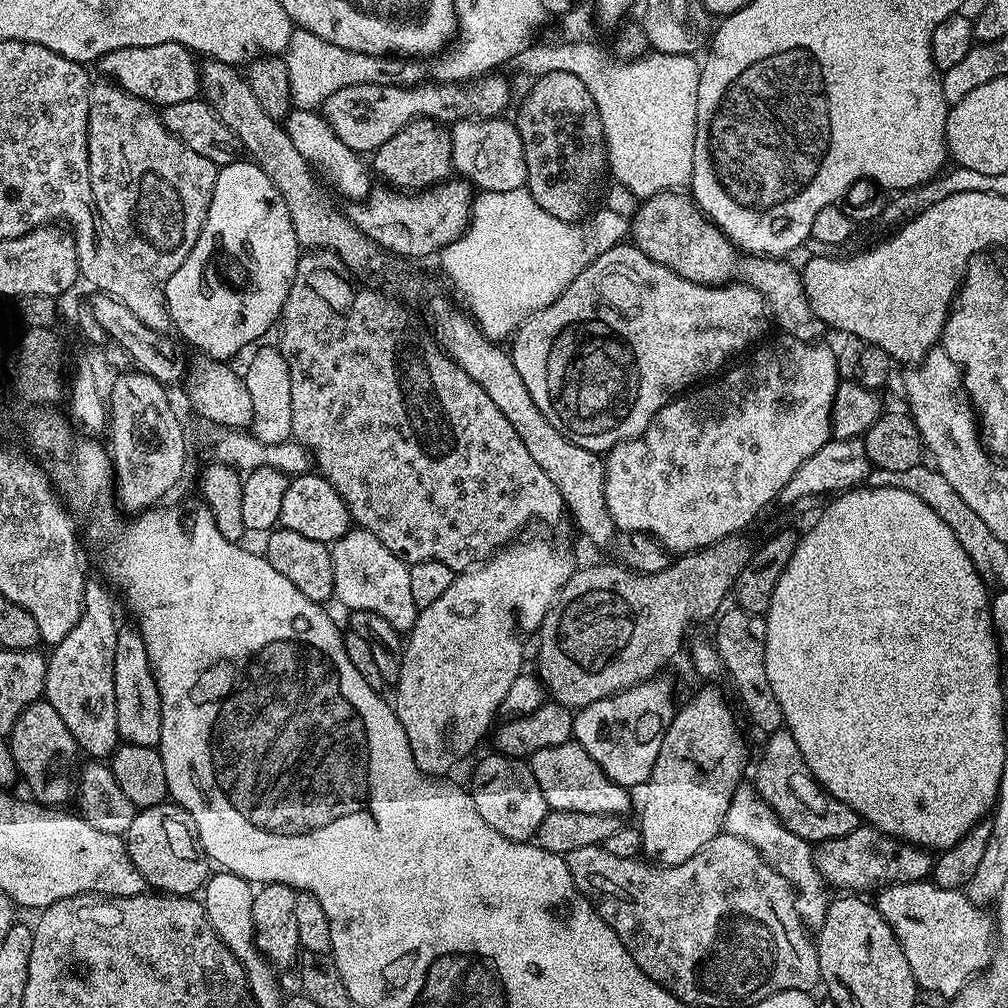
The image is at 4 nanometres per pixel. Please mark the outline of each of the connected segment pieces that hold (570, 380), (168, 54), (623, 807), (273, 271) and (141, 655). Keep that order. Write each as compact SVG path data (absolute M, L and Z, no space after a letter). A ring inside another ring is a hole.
M621 242L590 262L553 304L534 313L511 337L510 353L526 389L550 425L570 442L606 454L614 446L638 438L662 406L689 391L701 378L719 373L736 358L731 356L759 345L768 324L768 305L756 288L743 282L727 286L690 282L690 278L654 262L635 244Z
M158 42L158 46L130 46L114 50L100 57L98 67L119 88L147 100L153 106L190 102L202 92L197 57L178 42Z
M569 742L562 746L550 746L546 750L538 750L530 758L534 778L538 778L538 786L542 786L542 794L546 798L549 809L578 814L606 814L623 817L628 808L629 789L618 786L604 773L586 754L582 745Z
M241 158L223 165L217 171L214 198L198 242L194 242L194 250L190 250L186 262L162 284L175 335L185 345L197 348L201 357L231 361L231 356L238 355L247 344L255 345L260 342L255 340L262 339L271 328L273 331L290 294L301 255L302 249L290 222L290 210L286 210L286 202L282 194L278 194L274 182L270 182L251 159Z
M135 626L121 627L114 642L114 710L118 710L118 734L125 744L157 747L162 738L162 698L146 654L146 642Z

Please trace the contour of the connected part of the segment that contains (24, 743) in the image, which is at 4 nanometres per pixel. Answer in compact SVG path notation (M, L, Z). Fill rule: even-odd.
M41 698L30 706L26 706L26 710L22 710L22 714L18 714L18 722L14 722L12 731L8 733L6 739L10 754L16 763L19 779L28 783L28 788L32 791L31 799L35 803L45 806L64 806L67 805L64 804L67 800L73 799L77 786L74 773L78 768L78 763L76 764L78 749L74 742L74 734L70 734L70 730L66 730L66 722L62 722L58 710L54 710L54 706L50 706L48 700Z

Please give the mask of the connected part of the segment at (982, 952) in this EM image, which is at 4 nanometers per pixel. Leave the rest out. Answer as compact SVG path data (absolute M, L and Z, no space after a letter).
M919 880L913 884L894 884L890 888L879 889L875 896L876 908L890 930L894 930L902 946L902 954L906 954L906 962L910 962L910 974L914 974L917 989L924 991L925 988L936 996L951 998L988 967L994 955L993 917L989 913L987 916L983 907L970 903L961 889L946 890L928 880Z

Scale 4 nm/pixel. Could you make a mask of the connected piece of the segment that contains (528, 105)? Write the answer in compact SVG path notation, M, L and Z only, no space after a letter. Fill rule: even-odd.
M566 70L537 76L531 83L532 89L520 104L520 113L514 116L526 154L526 187L546 214L575 224L589 215L588 199L595 194L600 179L606 176L608 166L598 102L594 102L594 94L586 90L586 82L575 74L566 74Z

